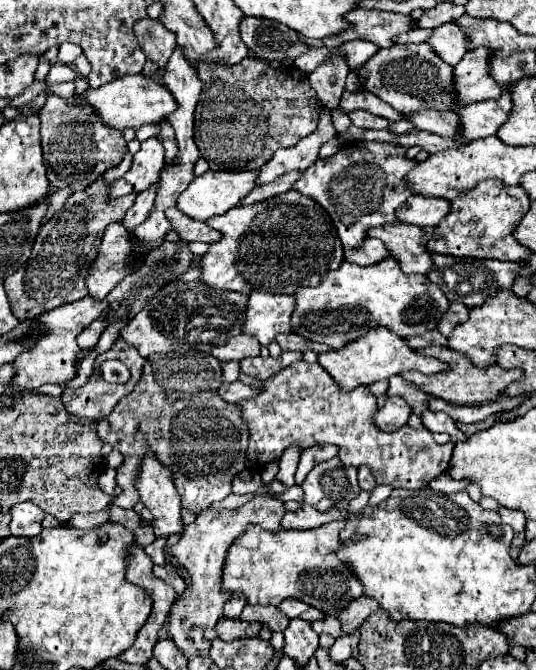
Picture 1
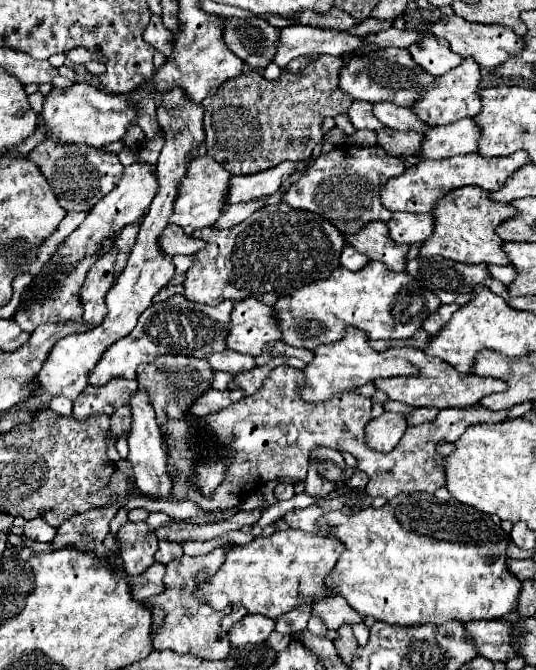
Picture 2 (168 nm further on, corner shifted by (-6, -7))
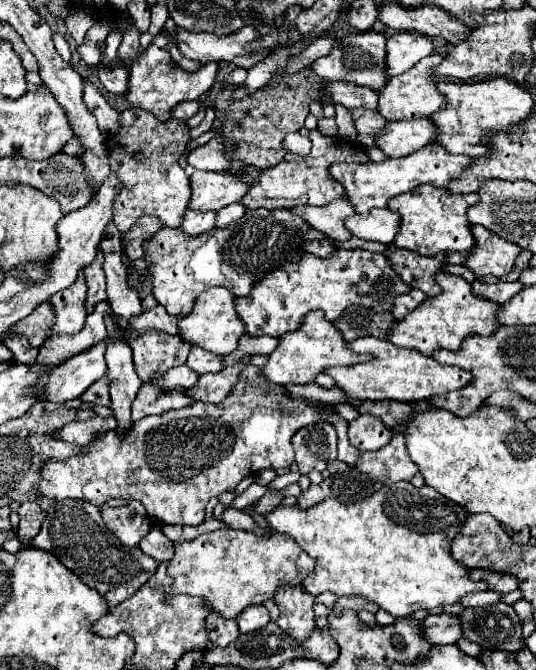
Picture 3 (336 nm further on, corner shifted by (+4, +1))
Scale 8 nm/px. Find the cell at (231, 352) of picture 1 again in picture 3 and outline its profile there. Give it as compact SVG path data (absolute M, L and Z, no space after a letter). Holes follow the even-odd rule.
M192 347L190 349L190 355L188 355L188 361L186 365L198 373L198 375L204 375L204 373L218 373L222 369L222 355L216 355L216 353L210 353L210 351L204 351L200 347Z

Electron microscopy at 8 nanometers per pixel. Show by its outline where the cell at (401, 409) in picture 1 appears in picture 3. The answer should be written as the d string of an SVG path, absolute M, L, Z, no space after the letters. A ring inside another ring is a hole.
M360 415L348 423L348 441L358 451L376 451L388 445L392 433L390 429L372 415Z

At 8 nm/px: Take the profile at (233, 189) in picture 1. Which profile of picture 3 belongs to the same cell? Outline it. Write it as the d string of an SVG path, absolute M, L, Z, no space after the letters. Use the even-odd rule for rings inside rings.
M126 109L120 113L120 129L116 137L108 139L108 159L110 159L110 169L120 177L120 193L116 195L114 201L114 225L118 227L120 233L126 233L138 217L142 215L152 215L158 217L164 227L178 227L182 221L182 215L188 207L190 201L190 181L184 173L184 169L179 165L179 158L186 150L190 140L188 125L176 119L168 121L158 121L152 117L152 113L142 111L142 109Z

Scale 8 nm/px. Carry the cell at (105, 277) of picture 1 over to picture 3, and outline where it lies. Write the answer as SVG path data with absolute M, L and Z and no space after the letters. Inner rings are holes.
M80 273L74 285L50 297L50 305L54 307L56 319L48 331L48 337L78 333L86 321L84 301L86 301L86 279L84 273Z

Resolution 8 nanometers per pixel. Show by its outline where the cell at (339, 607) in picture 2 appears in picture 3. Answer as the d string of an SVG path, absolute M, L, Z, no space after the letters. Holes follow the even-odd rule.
M338 597L338 603L332 607L334 613L342 611L342 609L354 609L354 611L362 611L368 609L372 613L378 611L378 605L372 605L370 601L366 601L364 597Z

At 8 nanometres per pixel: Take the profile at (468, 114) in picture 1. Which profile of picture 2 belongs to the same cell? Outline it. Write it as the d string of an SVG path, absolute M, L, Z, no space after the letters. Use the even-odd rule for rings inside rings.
M462 119L454 125L434 127L430 133L424 133L424 141L420 147L422 157L430 159L446 159L462 153L472 153L478 147L478 137L482 133L478 131L478 125L474 119Z

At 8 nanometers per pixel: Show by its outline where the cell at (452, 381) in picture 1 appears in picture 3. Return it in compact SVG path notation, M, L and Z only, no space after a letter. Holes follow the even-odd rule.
M360 337L350 341L348 347L356 353L370 353L374 357L372 361L350 365L350 367L324 369L324 373L334 379L336 387L340 387L350 399L370 399L370 401L396 399L396 401L410 403L410 401L422 401L424 397L430 395L444 395L462 389L472 379L472 375L460 367L438 363L432 357L426 357L414 349L400 349L396 345L390 345L390 341L386 339Z

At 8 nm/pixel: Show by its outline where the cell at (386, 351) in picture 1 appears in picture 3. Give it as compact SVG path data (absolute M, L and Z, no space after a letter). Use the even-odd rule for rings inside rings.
M312 311L304 317L304 325L292 333L284 333L284 337L278 337L278 347L268 355L268 363L262 367L262 375L268 379L268 383L276 385L290 385L290 383L312 383L318 373L322 373L324 367L332 365L356 365L370 361L368 355L356 355L346 347L346 341L342 339L342 333L324 319L324 313Z

